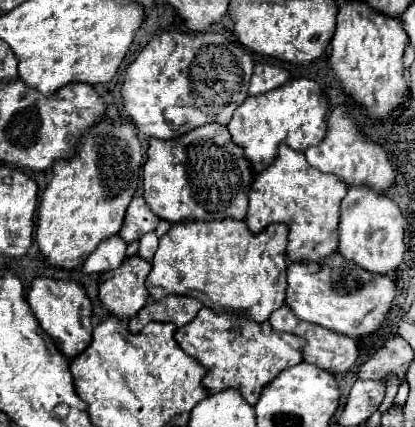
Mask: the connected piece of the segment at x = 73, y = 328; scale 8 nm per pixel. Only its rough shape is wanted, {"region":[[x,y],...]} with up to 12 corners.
{"region":[[32,280],[26,300],[66,358],[90,344],[92,304],[78,282]]}

